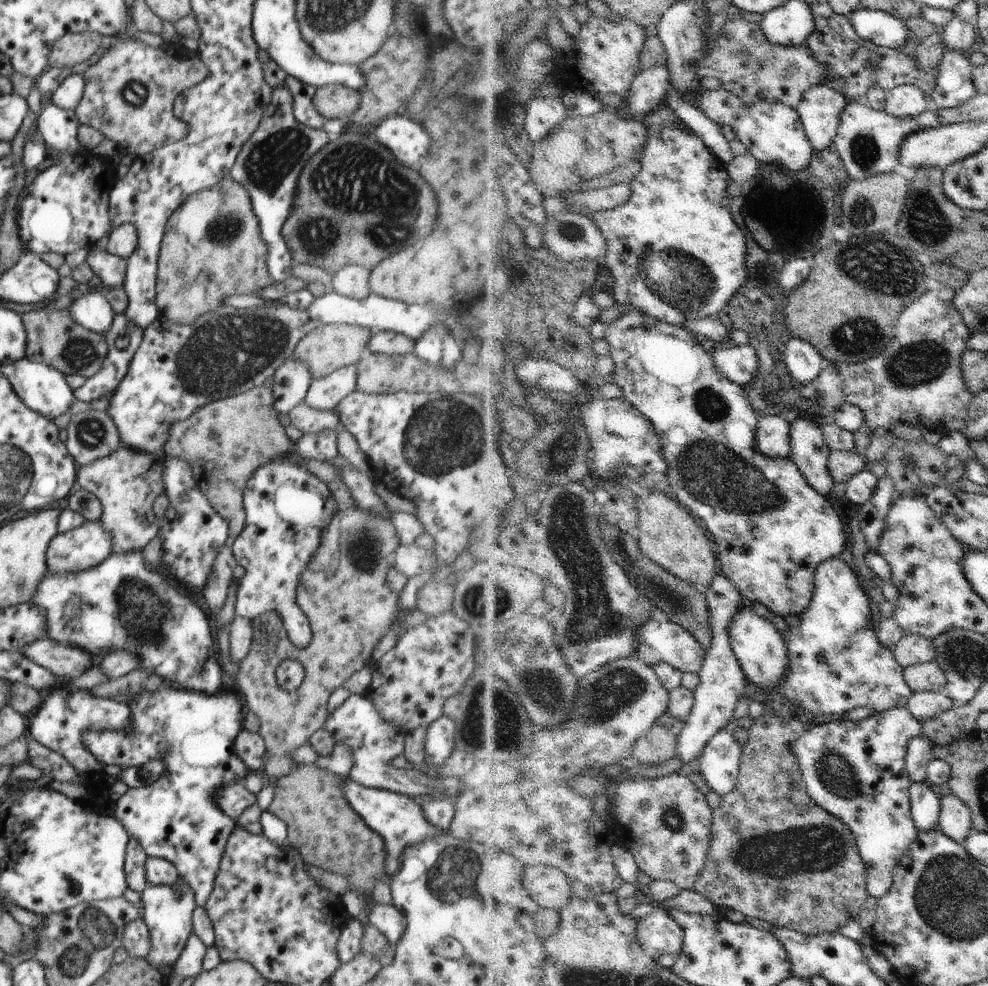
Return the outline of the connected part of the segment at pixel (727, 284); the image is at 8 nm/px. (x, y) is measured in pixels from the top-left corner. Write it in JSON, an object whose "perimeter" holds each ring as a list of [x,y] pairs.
{"perimeter":[[[670,104],[643,121],[648,124],[650,134],[645,154],[640,158],[641,171],[631,182],[634,194],[630,202],[591,216],[610,242],[605,263],[617,278],[613,288],[617,305],[604,310],[601,320],[610,324],[630,310],[640,310],[664,322],[687,327],[692,320],[721,316],[734,296],[748,284],[748,238],[732,210],[735,193],[730,191],[732,176],[727,162],[712,152],[704,138],[682,123]]]}

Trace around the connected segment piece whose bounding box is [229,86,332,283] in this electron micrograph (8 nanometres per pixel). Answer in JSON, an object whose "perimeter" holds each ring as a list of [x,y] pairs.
{"perimeter":[[[271,88],[271,102],[262,115],[260,126],[244,142],[240,156],[236,158],[236,164],[230,171],[229,176],[240,182],[250,194],[254,214],[260,222],[260,236],[268,246],[266,268],[274,283],[287,280],[294,266],[292,252],[282,236],[282,228],[294,206],[298,176],[310,160],[310,156],[322,150],[331,139],[324,128],[314,130],[296,120],[293,114],[292,94],[288,88]]]}

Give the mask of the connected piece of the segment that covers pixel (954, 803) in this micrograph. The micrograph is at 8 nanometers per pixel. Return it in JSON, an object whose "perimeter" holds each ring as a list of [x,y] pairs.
{"perimeter":[[[957,796],[941,797],[941,811],[937,828],[946,836],[958,843],[964,842],[970,836],[972,828],[972,814],[970,808]]]}

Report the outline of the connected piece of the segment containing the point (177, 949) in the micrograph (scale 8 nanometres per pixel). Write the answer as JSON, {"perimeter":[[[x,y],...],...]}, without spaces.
{"perimeter":[[[178,876],[178,882],[172,886],[148,884],[141,892],[140,913],[150,932],[150,952],[145,959],[150,966],[156,969],[174,966],[193,932],[193,912],[196,907],[194,892],[182,876]]]}

